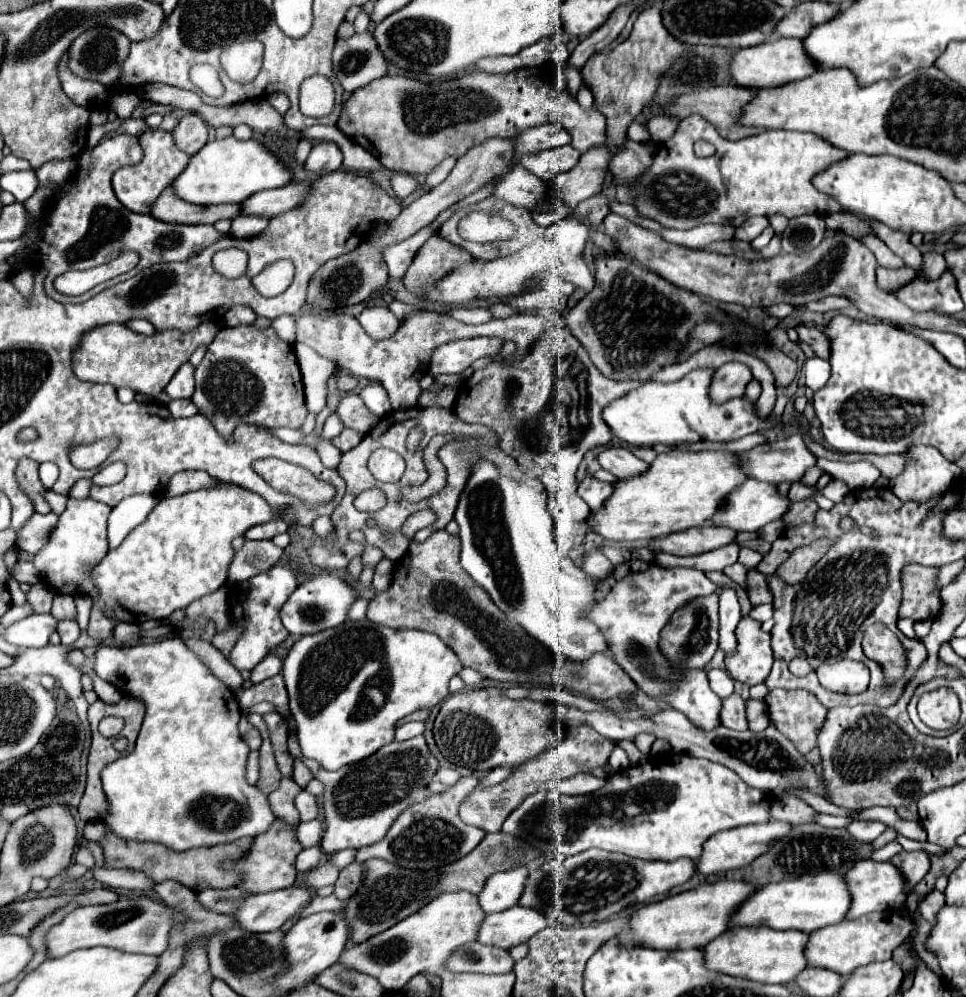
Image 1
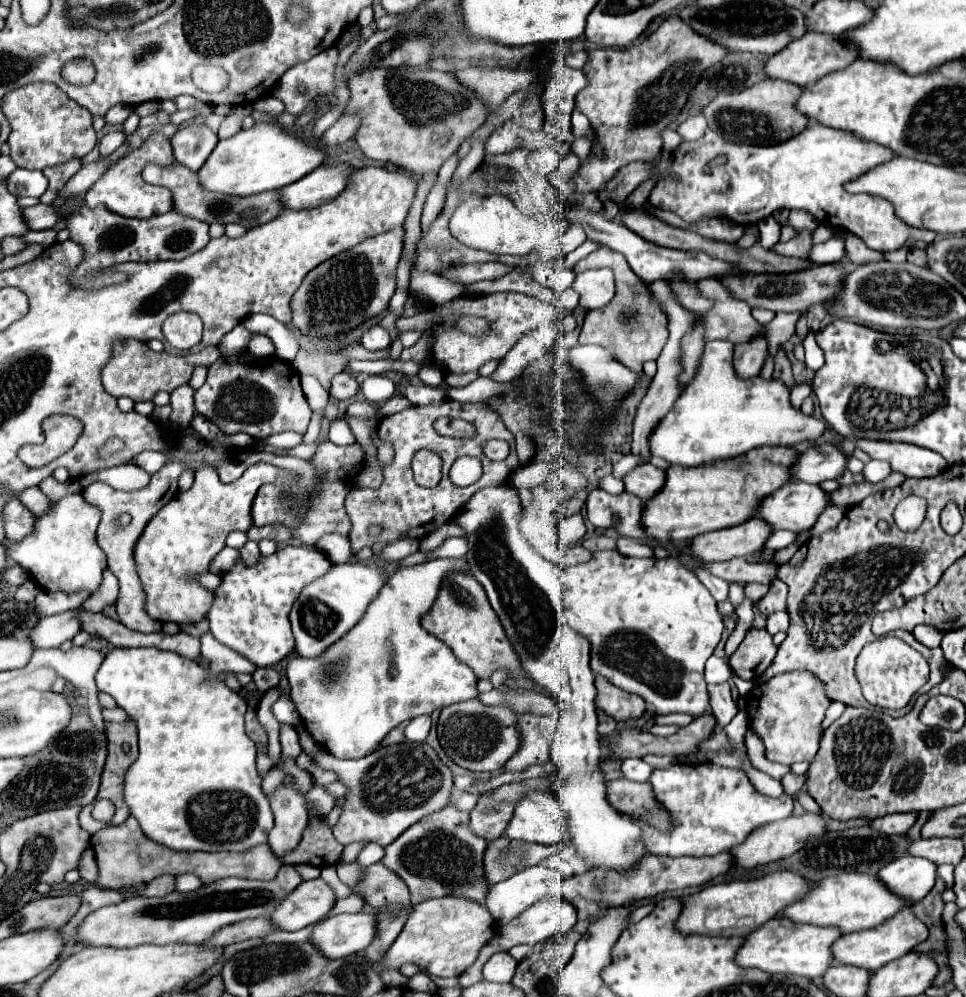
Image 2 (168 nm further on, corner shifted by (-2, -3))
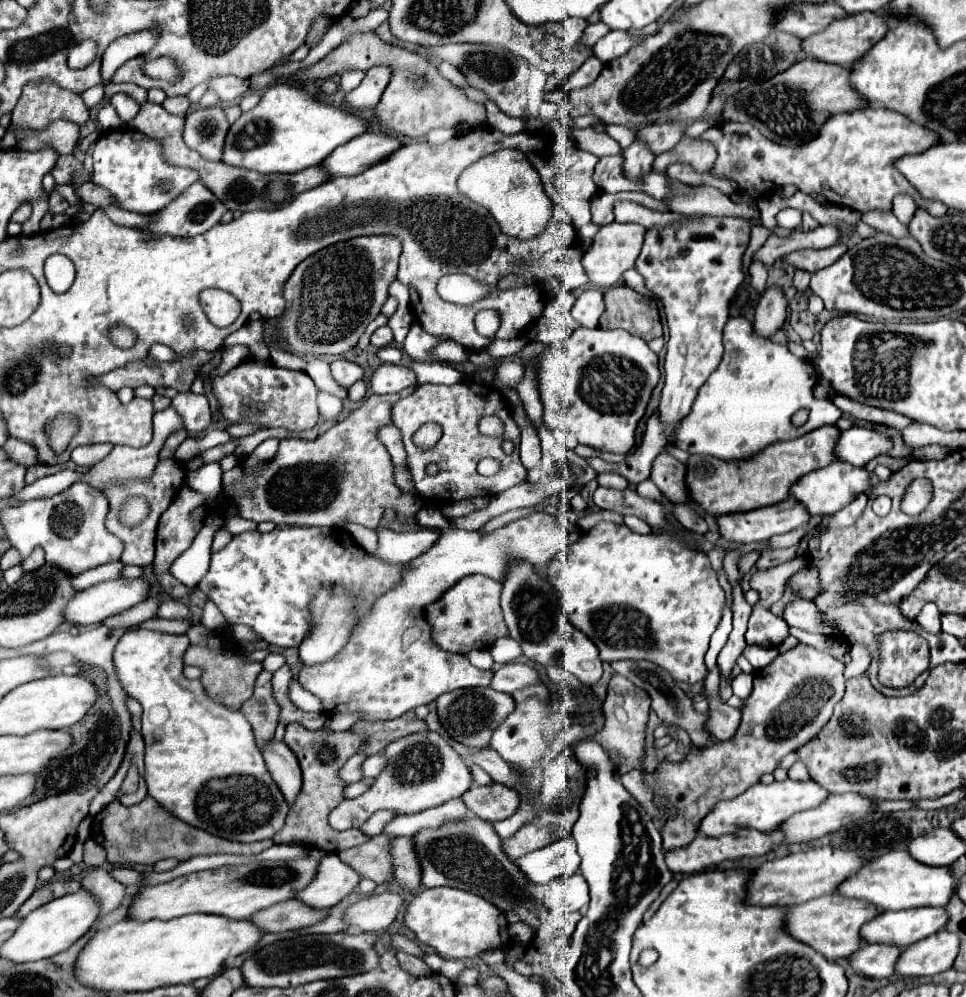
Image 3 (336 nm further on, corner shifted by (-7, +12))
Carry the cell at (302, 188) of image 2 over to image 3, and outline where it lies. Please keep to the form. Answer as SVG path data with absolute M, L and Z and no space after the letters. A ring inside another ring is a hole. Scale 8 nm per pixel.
M367 131L367 133L351 139L349 143L337 147L327 157L323 167L331 173L331 177L359 175L365 169L369 169L371 165L383 161L383 157L389 157L389 153L399 147L401 147L401 141L391 135Z

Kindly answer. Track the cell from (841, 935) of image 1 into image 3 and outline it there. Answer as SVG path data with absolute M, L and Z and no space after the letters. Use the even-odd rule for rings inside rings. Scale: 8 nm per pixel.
M919 907L905 911L885 911L867 925L861 935L867 943L887 943L909 947L915 941L941 931L949 917L943 907Z

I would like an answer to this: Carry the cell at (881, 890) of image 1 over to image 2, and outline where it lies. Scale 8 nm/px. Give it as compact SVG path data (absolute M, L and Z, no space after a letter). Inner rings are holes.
M902 856L880 868L876 874L890 890L898 892L898 896L906 896L906 900L922 900L936 880L936 868L932 862L914 856Z

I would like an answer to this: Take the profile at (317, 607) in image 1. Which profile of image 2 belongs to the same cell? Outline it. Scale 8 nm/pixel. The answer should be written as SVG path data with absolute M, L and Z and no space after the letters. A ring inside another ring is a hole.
M332 564L330 572L320 576L320 580L310 582L292 606L290 622L296 638L296 652L310 658L320 656L332 642L342 638L364 616L366 606L380 592L384 582L384 570L378 564Z

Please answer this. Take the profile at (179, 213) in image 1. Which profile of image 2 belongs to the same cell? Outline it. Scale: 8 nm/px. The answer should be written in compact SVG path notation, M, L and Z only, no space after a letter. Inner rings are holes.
M148 164L144 168L142 176L144 176L144 180L150 180L152 184L164 186L164 188L168 188L172 192L174 210L178 214L202 220L206 224L212 224L212 222L220 222L220 224L238 222L238 224L242 224L246 228L254 228L254 226L260 226L260 224L266 224L266 222L274 220L284 210L284 208L278 206L278 192L262 192L258 196L238 198L238 196L224 196L224 194L214 194L214 192L208 192L208 190L202 190L200 184L198 184L196 172L188 170L182 164L174 164L172 170L164 170L160 166Z

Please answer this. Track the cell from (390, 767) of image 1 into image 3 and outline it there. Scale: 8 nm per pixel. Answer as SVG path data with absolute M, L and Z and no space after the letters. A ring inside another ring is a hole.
M435 731L415 733L397 739L391 745L387 745L383 755L389 759L389 763L375 779L375 783L369 787L369 791L357 799L341 801L329 813L329 825L333 829L347 831L353 827L361 827L379 809L391 809L399 815L419 813L423 809L443 805L449 799L461 797L473 783L467 763Z

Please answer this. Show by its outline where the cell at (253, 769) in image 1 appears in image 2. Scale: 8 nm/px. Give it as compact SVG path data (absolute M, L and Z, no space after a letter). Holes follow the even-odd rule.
M257 748L256 767L260 776L263 776L270 768L278 764L282 764L282 762L280 760L276 760L276 762L272 759L270 760L266 753L262 752L260 748Z

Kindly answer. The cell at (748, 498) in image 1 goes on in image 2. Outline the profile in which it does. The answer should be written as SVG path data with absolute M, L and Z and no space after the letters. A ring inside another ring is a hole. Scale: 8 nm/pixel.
M790 482L786 488L774 492L774 496L766 496L754 518L766 520L766 524L770 522L772 530L802 532L812 528L820 512L830 504L828 494L818 486Z

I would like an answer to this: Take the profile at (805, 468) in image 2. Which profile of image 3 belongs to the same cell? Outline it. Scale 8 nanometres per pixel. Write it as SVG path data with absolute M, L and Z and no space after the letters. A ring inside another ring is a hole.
M859 425L841 433L835 453L841 461L849 461L851 465L865 465L877 455L887 453L891 447L893 443L887 433Z

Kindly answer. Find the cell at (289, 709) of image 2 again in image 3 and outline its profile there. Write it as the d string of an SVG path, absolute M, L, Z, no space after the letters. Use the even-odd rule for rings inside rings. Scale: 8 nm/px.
M293 681L293 683L291 683L291 701L293 701L299 709L303 709L303 711L325 711L321 699L315 697L313 693L305 691L305 689L299 685L299 681Z

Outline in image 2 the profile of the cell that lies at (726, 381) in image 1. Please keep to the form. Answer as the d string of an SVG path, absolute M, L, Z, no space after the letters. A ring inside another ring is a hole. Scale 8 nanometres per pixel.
M762 338L734 346L734 370L738 376L746 380L758 376L764 360L766 360L766 342Z

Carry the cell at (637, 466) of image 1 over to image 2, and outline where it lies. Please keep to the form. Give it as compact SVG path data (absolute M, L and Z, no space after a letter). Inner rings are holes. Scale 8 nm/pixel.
M650 462L638 464L634 470L630 470L622 480L626 484L626 490L636 494L642 500L650 500L664 484L666 472L652 466Z

